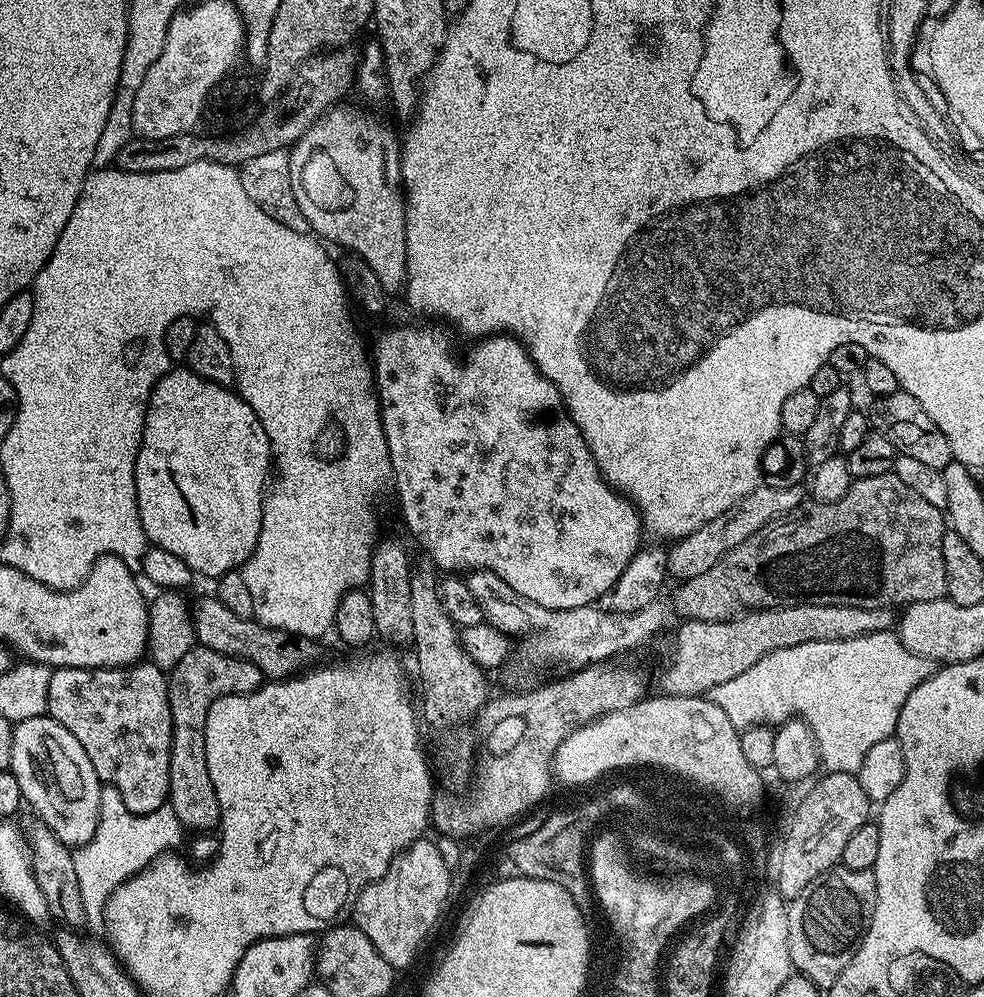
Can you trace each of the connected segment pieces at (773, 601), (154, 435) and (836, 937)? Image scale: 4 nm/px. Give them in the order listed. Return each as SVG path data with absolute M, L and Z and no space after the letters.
M892 472L874 478L853 479L850 490L846 490L842 498L801 504L734 546L704 574L679 581L672 596L672 608L684 620L705 620L722 618L734 606L743 605L892 608L896 604L909 606L927 600L943 600L948 594L946 562L942 554L945 531L945 513Z
M176 366L173 368L176 368L173 372L165 371L161 375L156 389L152 392L152 398L148 400L149 412L144 416L144 437L136 459L138 514L144 527L144 535L153 545L168 549L172 554L178 554L178 558L182 558L193 573L200 575L201 572L204 576L219 578L230 571L239 569L252 557L252 551L258 542L258 530L262 526L266 483L269 481L270 469L273 467L272 447L266 438L266 432L262 430L262 422L258 418L258 414L248 404L241 401L239 391L228 386L218 386L215 381L193 372L191 367Z
M837 866L823 873L811 888L808 905L804 908L804 932L813 950L821 952L821 966L839 970L850 962L857 945L864 939L864 931L874 918L878 898L875 871Z

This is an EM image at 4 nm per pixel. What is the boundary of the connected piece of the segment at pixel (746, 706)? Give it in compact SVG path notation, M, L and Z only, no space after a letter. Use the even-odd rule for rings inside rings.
M892 630L838 642L802 642L798 646L772 649L757 664L750 666L750 670L714 685L710 698L726 710L730 722L738 730L779 726L799 718L816 739L821 765L828 772L856 774L871 748L895 733L900 712L910 694L922 681L931 678L932 664L929 657L913 652Z

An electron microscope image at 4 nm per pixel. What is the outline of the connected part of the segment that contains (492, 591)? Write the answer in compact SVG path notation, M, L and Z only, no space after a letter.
M478 570L471 576L473 578L467 581L467 586L480 603L486 623L508 637L509 641L520 643L514 648L516 665L512 668L512 680L516 684L524 684L520 686L535 685L539 676L552 678L557 674L577 672L591 664L611 661L615 652L624 652L627 648L646 643L664 624L664 616L656 606L638 609L625 616L603 612L591 604L570 610L550 610L546 606L538 606L538 602L530 602L530 598L522 598L518 590L510 590L510 586L506 586L506 582L493 572Z

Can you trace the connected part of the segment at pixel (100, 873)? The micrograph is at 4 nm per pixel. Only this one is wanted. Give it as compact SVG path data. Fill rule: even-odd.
M107 786L100 789L100 813L96 819L96 829L91 838L79 845L72 853L74 871L78 877L78 894L82 894L82 906L84 907L84 920L87 923L99 925L104 917L104 903L108 900L109 893L116 885L129 876L135 875L141 868L145 868L150 861L165 850L175 849L180 840L182 829L178 818L177 809L171 806L160 808L157 812L151 812L145 816L136 816L130 810L126 810L126 802L122 802L122 794L118 794L116 788Z

